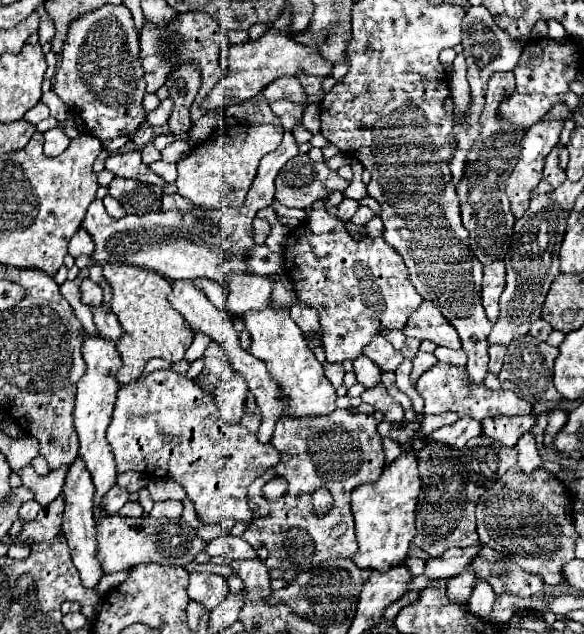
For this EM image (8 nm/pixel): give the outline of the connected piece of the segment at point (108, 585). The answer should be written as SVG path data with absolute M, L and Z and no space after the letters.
M129 569L115 572L115 574L105 574L105 578L103 580L99 580L99 586L95 586L95 590L99 592L99 594L103 594L103 592L109 592L115 584L119 584L121 580L125 580L127 578Z

